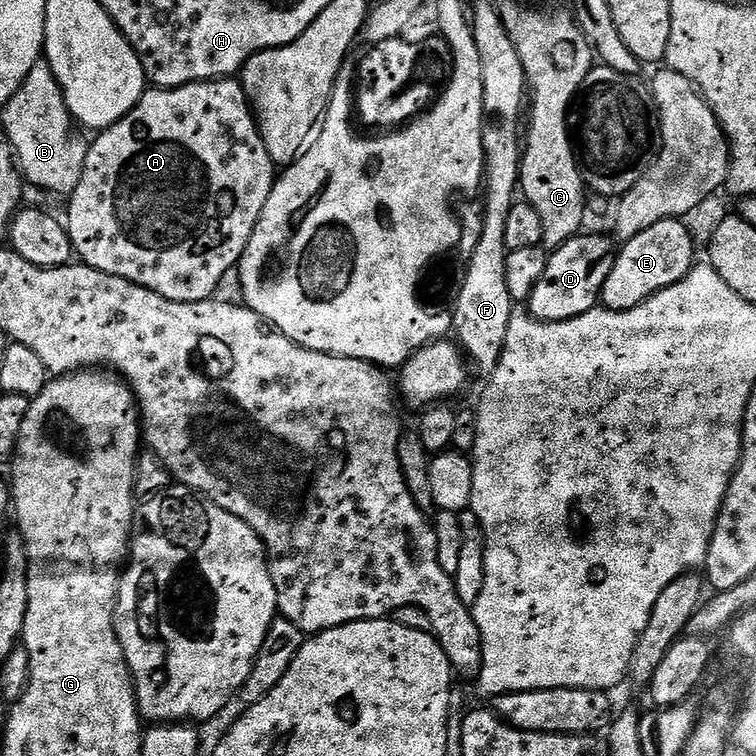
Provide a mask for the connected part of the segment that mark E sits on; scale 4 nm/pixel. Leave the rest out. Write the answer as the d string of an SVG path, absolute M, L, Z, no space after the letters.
M680 218L654 222L650 230L642 230L642 234L623 241L621 248L624 249L615 253L612 269L599 298L599 303L611 312L630 310L646 302L654 294L666 290L666 286L674 286L674 282L686 278L686 274L698 260L690 230Z

